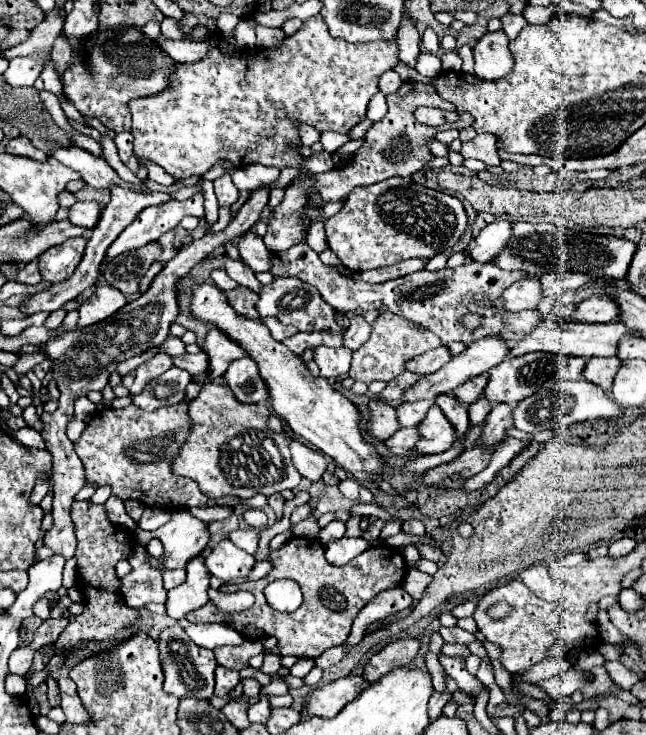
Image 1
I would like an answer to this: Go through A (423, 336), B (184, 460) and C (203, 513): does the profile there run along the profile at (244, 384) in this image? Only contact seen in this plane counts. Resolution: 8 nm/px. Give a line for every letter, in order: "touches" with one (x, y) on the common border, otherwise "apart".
A: apart
B: touches (234, 396)
C: apart

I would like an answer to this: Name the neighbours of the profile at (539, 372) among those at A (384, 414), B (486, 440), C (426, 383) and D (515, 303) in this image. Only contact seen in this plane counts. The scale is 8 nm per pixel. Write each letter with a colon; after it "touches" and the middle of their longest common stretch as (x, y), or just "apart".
A: apart
B: touches (503, 402)
C: touches (496, 365)
D: apart

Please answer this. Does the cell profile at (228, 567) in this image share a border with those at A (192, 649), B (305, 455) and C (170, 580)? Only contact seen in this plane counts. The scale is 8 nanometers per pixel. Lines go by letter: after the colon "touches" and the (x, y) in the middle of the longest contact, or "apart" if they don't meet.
A: apart
B: apart
C: apart

